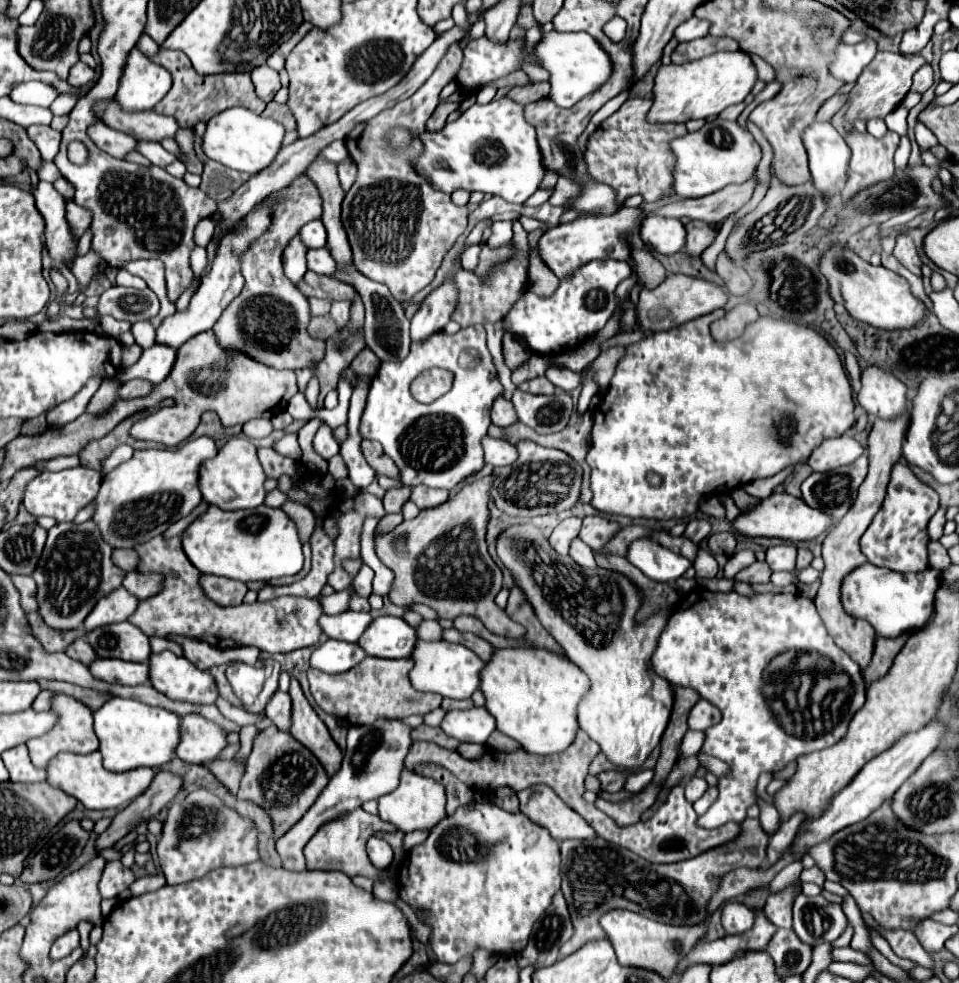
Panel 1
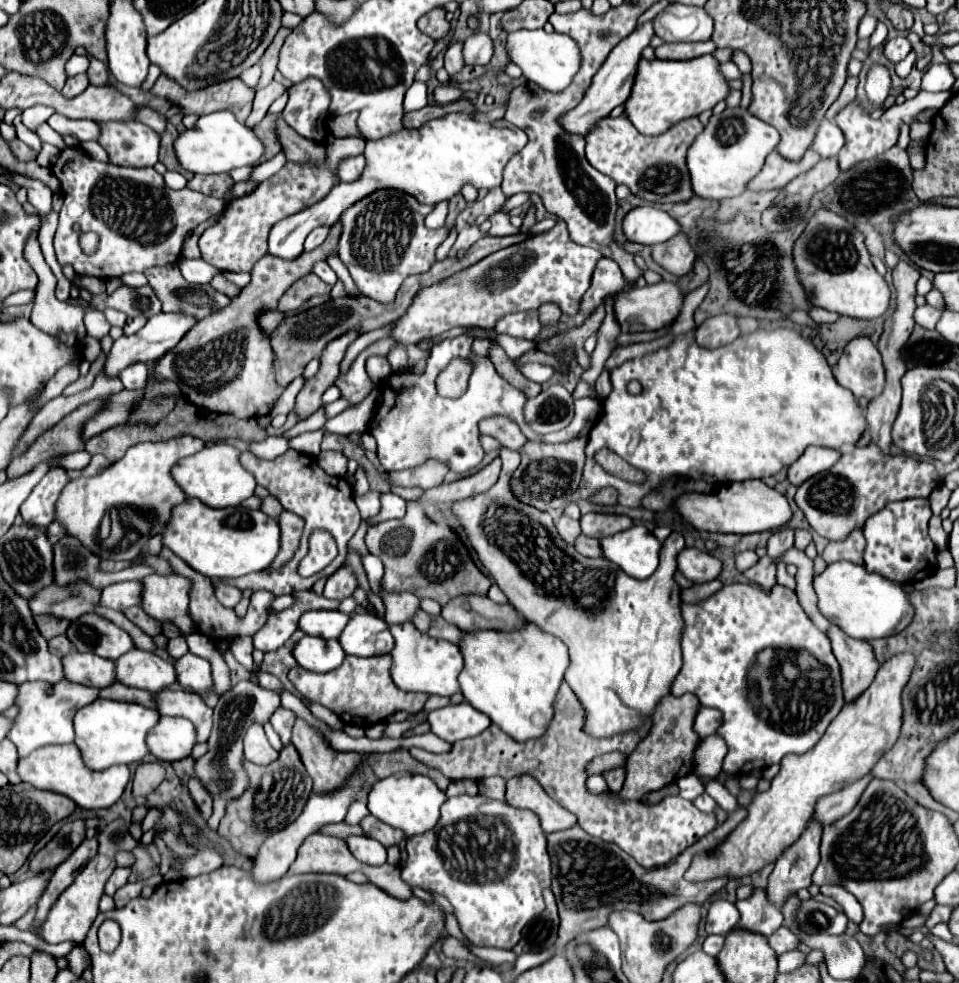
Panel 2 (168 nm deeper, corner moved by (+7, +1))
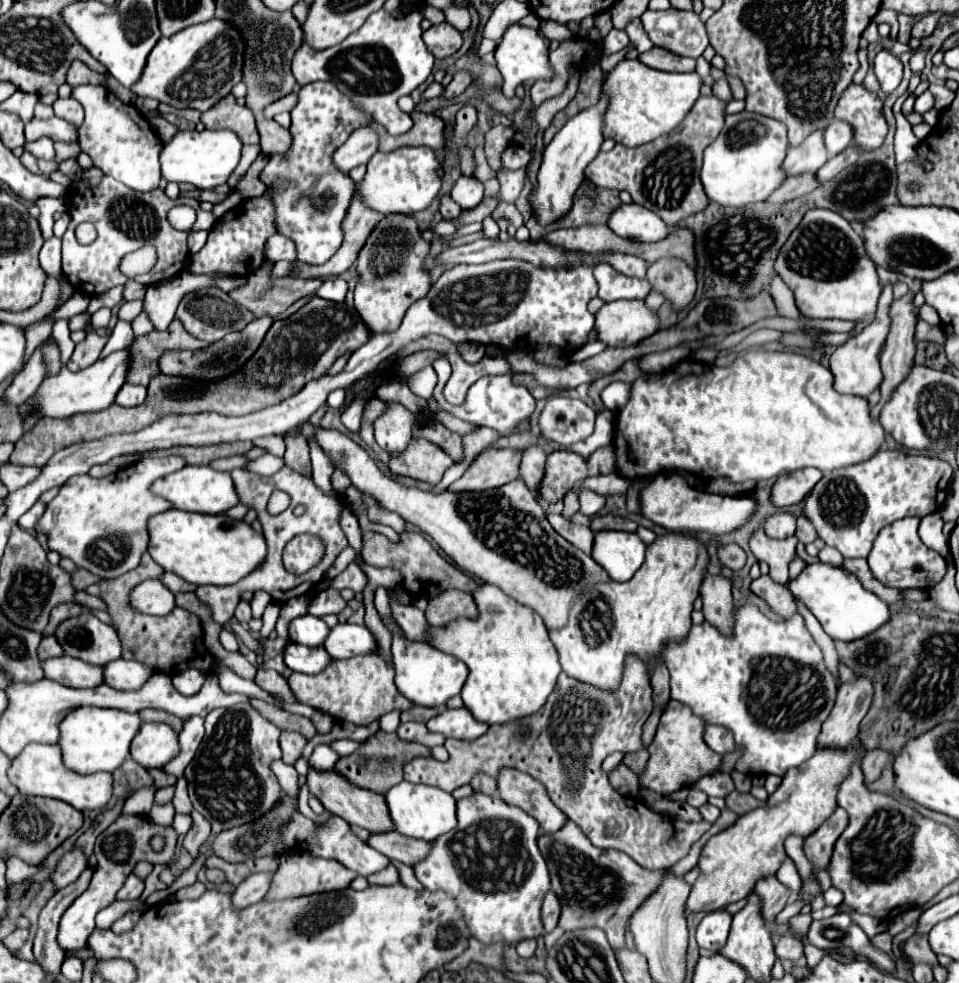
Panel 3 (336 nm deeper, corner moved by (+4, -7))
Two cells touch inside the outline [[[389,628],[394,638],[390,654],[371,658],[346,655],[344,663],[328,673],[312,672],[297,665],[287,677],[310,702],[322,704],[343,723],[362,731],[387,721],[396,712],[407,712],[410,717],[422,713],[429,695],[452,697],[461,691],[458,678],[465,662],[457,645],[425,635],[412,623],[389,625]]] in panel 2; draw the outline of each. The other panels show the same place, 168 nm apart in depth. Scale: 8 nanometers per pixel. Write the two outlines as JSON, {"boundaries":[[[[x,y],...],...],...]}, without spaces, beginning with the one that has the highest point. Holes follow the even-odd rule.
{"boundaries":[[[[412,623],[389,625],[389,628],[394,638],[394,648],[390,652],[393,658],[391,677],[400,690],[443,697],[452,697],[461,691],[458,678],[465,662],[457,645],[425,635]]],[[[390,654],[371,658],[346,655],[344,663],[331,672],[316,673],[297,665],[289,671],[287,677],[296,690],[310,702],[322,704],[337,714],[343,723],[365,731],[374,724],[387,721],[396,712],[407,712],[410,717],[422,713],[428,701],[429,694],[408,693],[394,684],[391,677],[392,661]]]]}

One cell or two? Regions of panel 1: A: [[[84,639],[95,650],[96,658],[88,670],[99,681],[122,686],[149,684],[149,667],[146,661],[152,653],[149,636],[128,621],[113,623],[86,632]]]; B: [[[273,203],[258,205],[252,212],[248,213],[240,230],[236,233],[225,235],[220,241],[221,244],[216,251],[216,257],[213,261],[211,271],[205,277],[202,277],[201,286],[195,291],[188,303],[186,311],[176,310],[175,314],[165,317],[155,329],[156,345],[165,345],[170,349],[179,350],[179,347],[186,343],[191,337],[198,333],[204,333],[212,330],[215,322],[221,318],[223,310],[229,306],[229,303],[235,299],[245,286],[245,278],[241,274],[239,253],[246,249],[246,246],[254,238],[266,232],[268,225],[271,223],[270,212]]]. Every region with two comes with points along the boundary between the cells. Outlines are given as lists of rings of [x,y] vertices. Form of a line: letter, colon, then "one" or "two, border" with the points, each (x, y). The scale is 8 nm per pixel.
A: two, border (96, 658), (116, 657), (122, 660), (145, 662)
B: one

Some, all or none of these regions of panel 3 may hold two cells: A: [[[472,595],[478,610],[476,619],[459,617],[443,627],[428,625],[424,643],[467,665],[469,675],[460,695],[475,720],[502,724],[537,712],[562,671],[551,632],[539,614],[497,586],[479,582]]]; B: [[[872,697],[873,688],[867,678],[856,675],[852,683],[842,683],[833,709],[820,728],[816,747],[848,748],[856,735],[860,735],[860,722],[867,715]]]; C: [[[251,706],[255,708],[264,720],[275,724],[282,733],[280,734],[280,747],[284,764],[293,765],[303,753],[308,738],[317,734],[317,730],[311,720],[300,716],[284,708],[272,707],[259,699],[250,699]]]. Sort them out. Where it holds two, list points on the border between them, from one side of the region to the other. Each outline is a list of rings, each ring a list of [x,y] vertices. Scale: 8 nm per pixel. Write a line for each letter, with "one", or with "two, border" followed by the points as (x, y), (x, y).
A: one
B: one
C: two, border (282, 731), (298, 731), (307, 739)

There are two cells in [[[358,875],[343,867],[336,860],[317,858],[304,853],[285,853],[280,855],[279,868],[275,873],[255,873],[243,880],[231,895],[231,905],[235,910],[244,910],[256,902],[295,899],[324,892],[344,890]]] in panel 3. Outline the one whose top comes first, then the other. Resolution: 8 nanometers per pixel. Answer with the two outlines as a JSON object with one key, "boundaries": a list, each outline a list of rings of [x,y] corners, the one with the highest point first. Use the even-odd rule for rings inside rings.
{"boundaries":[[[[307,852],[285,853],[280,855],[279,868],[274,873],[273,881],[271,881],[271,886],[264,900],[295,899],[302,896],[312,896],[312,894],[344,890],[350,887],[350,883],[357,876],[355,872],[343,867],[336,860],[313,857]]],[[[255,873],[243,880],[231,895],[231,905],[235,910],[244,910],[256,902],[262,902],[269,891],[274,873]]]]}

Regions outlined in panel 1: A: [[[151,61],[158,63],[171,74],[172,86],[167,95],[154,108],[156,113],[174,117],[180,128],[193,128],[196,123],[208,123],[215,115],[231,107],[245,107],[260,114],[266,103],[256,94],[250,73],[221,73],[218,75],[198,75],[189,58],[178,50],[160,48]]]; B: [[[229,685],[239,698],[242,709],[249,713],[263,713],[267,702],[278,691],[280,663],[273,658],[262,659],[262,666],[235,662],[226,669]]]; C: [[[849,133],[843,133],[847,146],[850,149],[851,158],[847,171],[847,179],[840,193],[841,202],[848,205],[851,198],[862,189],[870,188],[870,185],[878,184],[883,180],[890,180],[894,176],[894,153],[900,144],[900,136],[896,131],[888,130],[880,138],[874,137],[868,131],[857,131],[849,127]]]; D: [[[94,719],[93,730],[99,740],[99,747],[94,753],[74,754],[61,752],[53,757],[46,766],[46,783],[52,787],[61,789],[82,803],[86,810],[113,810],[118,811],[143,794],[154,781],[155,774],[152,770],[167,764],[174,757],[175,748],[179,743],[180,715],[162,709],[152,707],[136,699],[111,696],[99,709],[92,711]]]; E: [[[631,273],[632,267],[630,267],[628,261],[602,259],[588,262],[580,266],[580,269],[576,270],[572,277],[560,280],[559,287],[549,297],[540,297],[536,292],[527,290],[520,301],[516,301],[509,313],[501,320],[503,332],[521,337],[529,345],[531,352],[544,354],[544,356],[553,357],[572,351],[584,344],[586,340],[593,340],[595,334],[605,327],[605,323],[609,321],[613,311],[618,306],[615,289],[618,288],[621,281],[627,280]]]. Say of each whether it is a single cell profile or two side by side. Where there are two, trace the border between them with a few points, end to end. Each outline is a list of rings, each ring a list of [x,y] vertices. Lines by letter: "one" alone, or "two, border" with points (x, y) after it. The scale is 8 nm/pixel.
A: one
B: one
C: one
D: two, border (98, 750), (101, 763), (108, 770), (124, 771), (138, 766), (148, 766), (151, 768)
E: one

